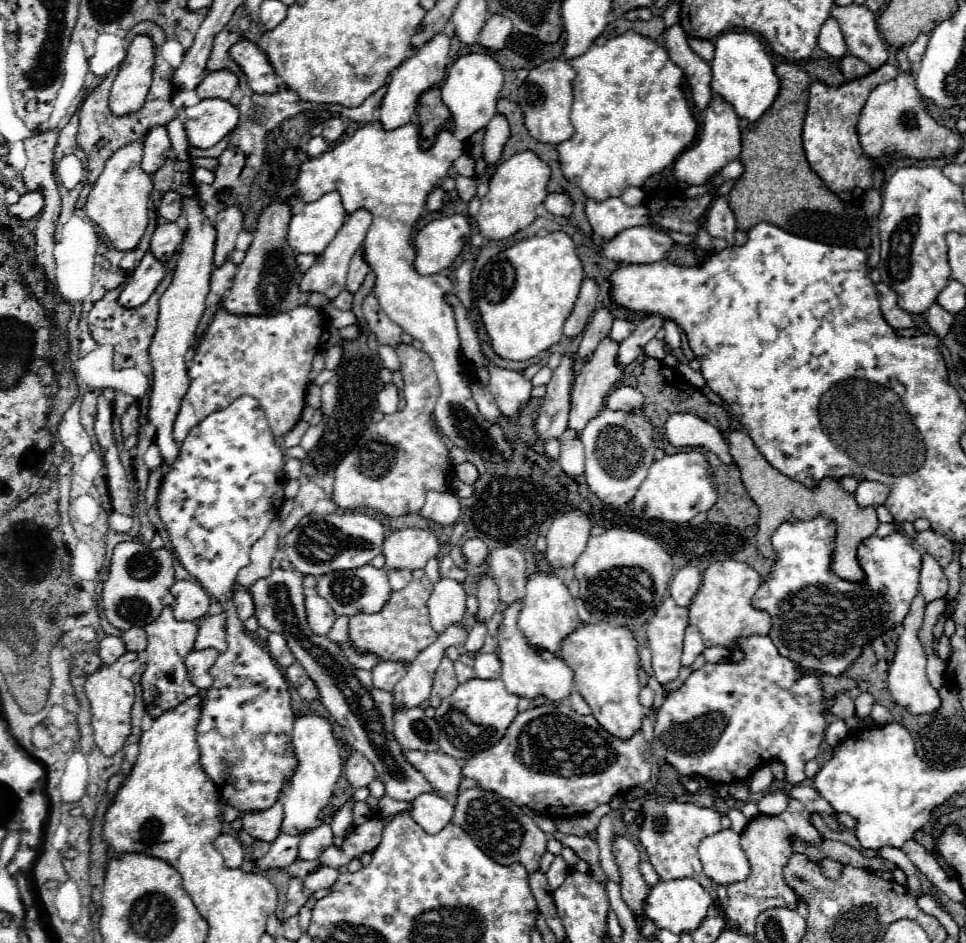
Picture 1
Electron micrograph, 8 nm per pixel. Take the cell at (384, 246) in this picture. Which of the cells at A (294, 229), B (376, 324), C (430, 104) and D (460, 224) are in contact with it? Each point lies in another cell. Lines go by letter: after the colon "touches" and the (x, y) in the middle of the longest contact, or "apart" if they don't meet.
A: touches (322, 196)
B: touches (385, 313)
C: touches (435, 136)
D: touches (412, 262)

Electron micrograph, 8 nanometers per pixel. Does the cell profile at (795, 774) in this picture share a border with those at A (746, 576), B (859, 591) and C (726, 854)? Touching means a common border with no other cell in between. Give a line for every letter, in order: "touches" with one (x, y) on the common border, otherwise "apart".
A: touches (749, 636)
B: touches (789, 658)
C: apart

